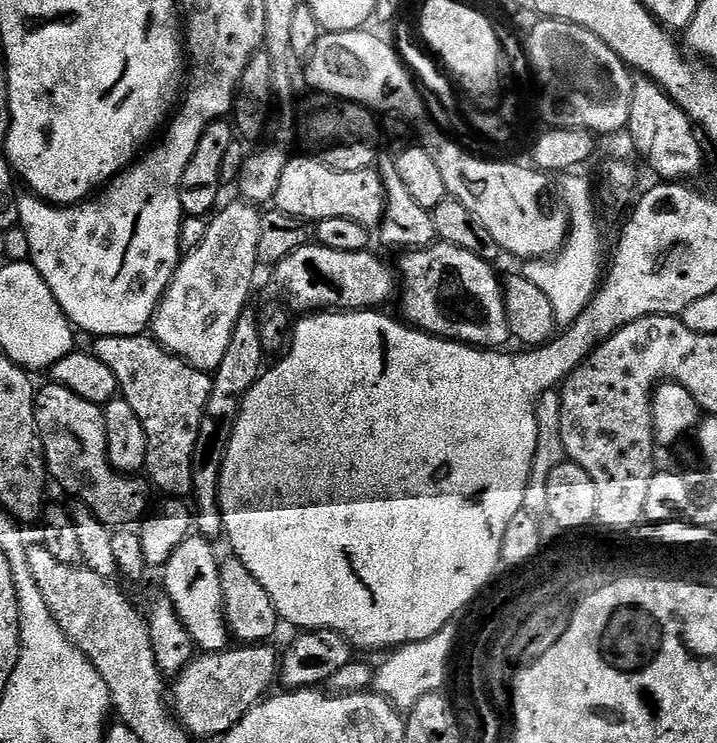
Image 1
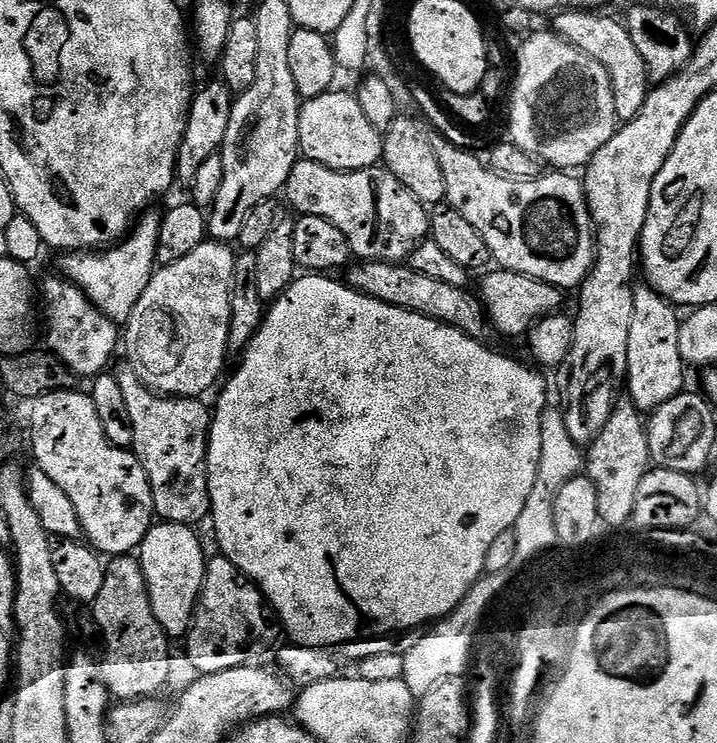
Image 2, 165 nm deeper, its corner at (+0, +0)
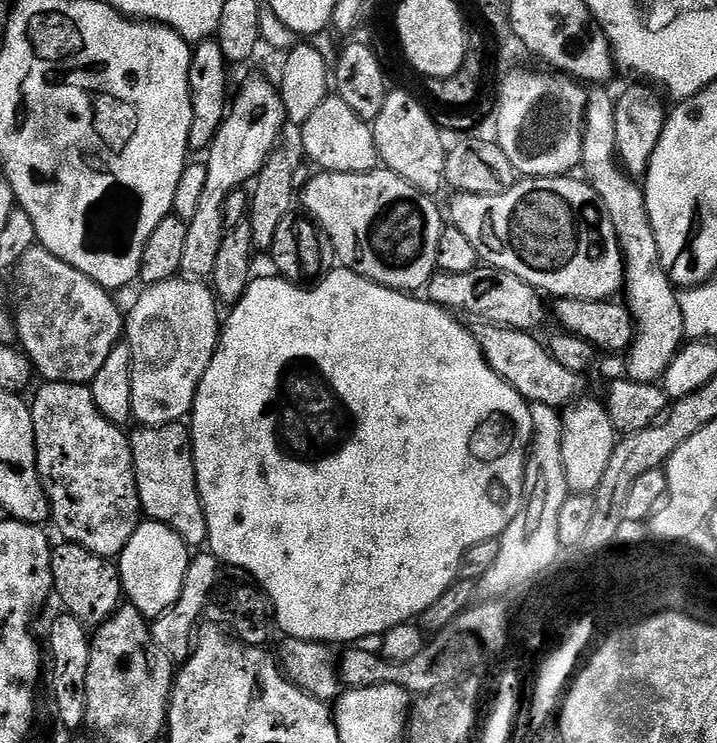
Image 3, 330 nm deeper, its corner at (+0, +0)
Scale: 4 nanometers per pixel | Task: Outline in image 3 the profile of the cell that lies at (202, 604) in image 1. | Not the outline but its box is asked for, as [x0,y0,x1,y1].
[118,519,189,618]

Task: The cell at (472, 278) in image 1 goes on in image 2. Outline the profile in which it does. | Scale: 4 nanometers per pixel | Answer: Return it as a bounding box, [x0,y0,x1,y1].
[478,267,565,337]

